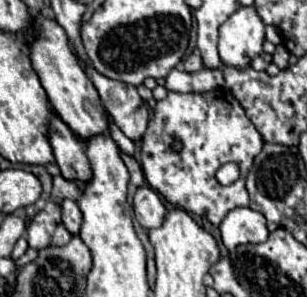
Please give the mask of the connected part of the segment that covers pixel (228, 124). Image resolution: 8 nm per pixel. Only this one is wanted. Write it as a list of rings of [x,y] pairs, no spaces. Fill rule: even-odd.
[[[223,89],[207,93],[169,93],[157,101],[153,119],[149,121],[147,133],[141,145],[141,167],[147,183],[161,193],[169,203],[207,217],[213,225],[235,207],[249,205],[245,191],[245,175],[253,165],[253,159],[263,149],[263,139],[255,125],[247,119],[241,103]],[[173,137],[181,139],[183,149],[175,153],[171,149]],[[225,163],[237,163],[241,177],[233,185],[219,185],[215,173]]]

